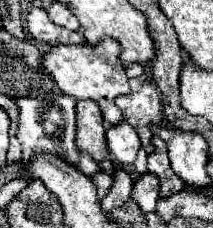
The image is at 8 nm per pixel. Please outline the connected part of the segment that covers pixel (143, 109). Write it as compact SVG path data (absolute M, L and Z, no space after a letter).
M130 78L132 92L128 96L118 96L116 106L122 110L124 120L134 126L142 140L142 148L152 148L150 124L162 124L162 100L150 78Z

